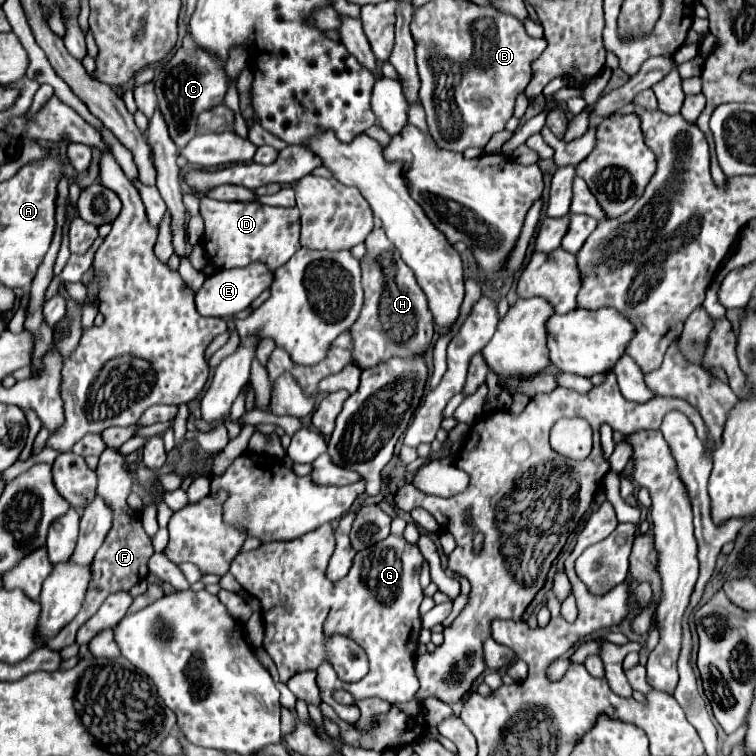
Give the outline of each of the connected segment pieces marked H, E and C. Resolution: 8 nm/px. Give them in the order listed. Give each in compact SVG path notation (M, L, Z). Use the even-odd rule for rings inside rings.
M374 228L366 240L366 254L360 260L362 286L364 286L364 308L356 324L352 326L354 336L354 364L362 370L376 366L392 356L416 356L424 354L434 334L434 316L430 314L426 294L418 286L412 270L402 262L394 244L386 238L380 228Z
M254 262L246 268L230 268L218 270L210 278L206 278L204 286L196 294L196 308L202 316L234 316L236 312L248 308L254 298L258 298L264 290L268 290L274 282L274 272L264 262Z
M190 36L184 38L178 52L170 58L166 68L162 68L154 76L156 96L158 96L158 108L166 120L170 138L178 148L186 146L198 132L198 114L212 110L214 106L222 104L224 94L228 90L228 80L224 74L224 68L218 66L214 56L200 50Z

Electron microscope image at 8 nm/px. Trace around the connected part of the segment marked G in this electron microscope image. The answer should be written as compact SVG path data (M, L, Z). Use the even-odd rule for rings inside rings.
M390 534L382 542L360 550L354 558L350 572L334 582L334 604L324 622L326 634L342 634L354 638L368 654L370 670L358 682L342 682L330 662L322 662L318 668L318 686L322 690L322 702L330 704L338 716L346 722L356 722L360 710L352 704L340 704L334 700L336 690L350 692L356 700L378 696L390 704L402 704L416 698L418 678L414 674L414 656L420 634L420 602L424 590L420 586L422 552L416 544L406 542L404 536Z

